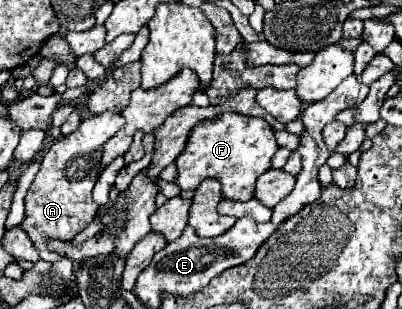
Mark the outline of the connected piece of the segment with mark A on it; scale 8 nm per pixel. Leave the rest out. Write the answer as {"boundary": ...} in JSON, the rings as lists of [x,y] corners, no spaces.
{"boundary":[[[105,111],[83,119],[79,129],[65,139],[55,141],[55,145],[45,153],[41,169],[25,197],[25,219],[21,227],[27,231],[37,249],[45,249],[45,239],[73,239],[81,233],[101,209],[93,201],[93,187],[99,179],[103,145],[125,125],[125,119],[115,111]]]}

